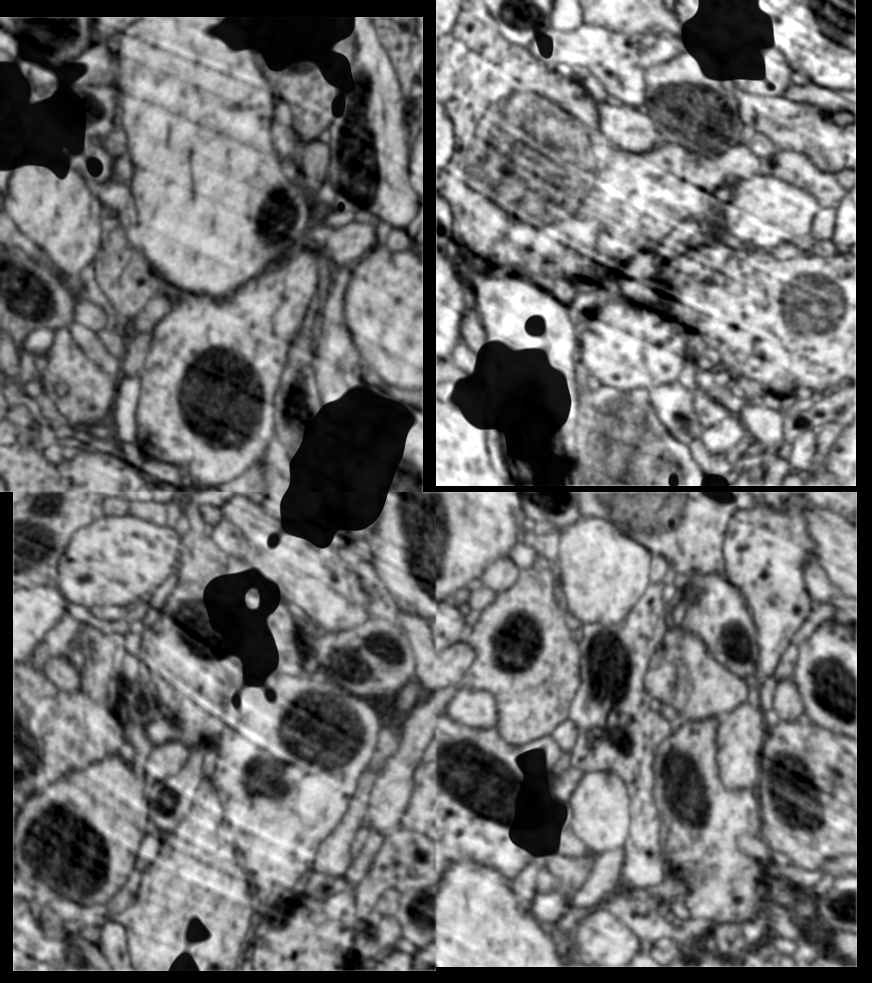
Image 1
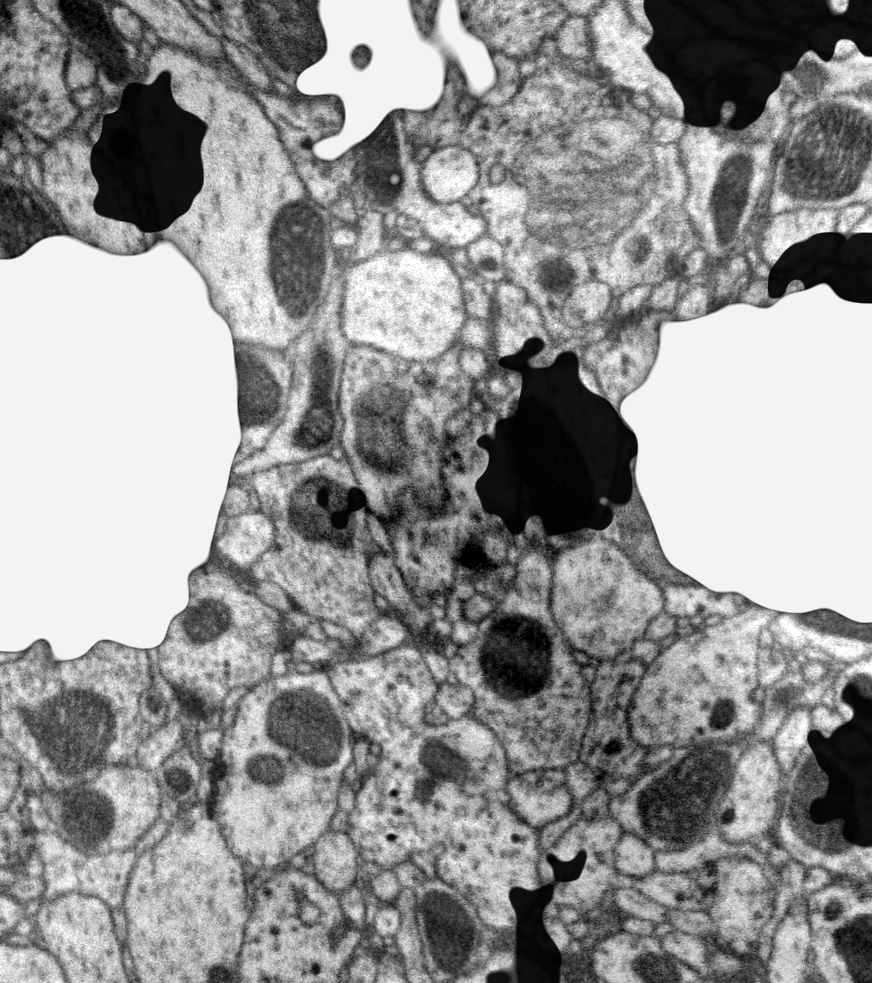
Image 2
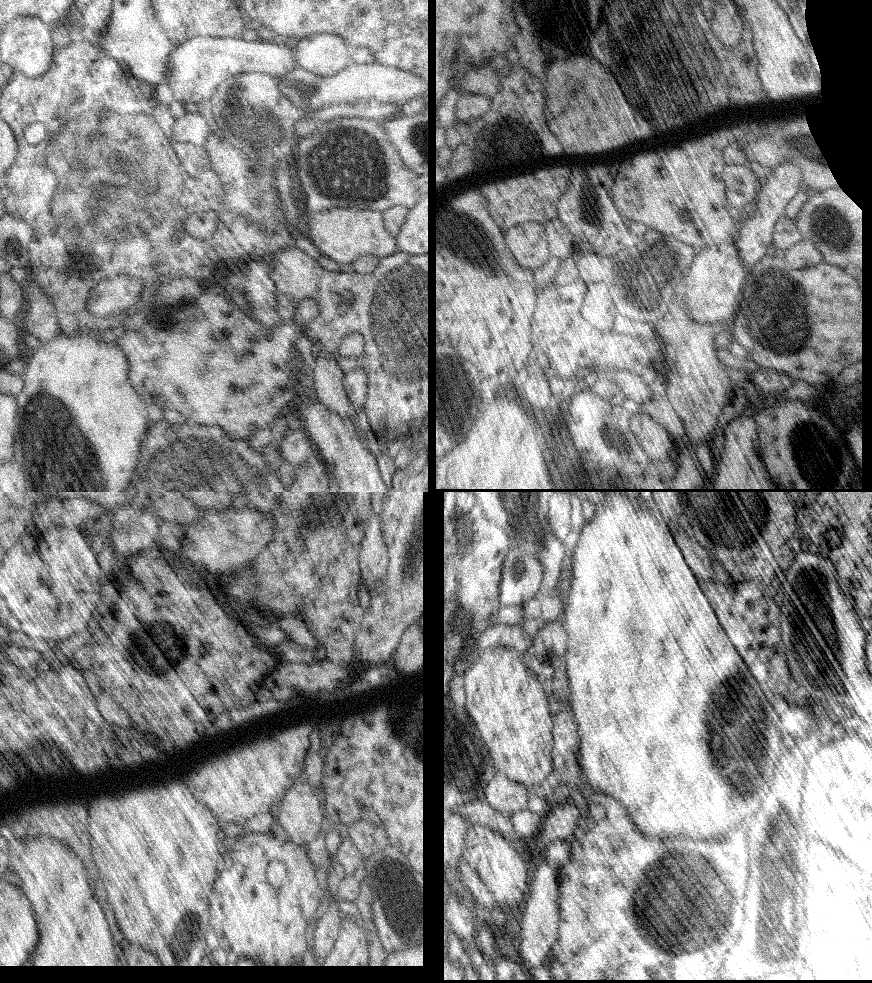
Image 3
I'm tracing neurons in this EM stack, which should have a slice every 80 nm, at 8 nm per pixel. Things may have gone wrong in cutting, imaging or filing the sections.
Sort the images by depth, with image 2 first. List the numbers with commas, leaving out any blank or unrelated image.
2, 3, 1

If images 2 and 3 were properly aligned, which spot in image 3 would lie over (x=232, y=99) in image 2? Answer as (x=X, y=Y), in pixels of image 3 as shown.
(x=663, y=579)

